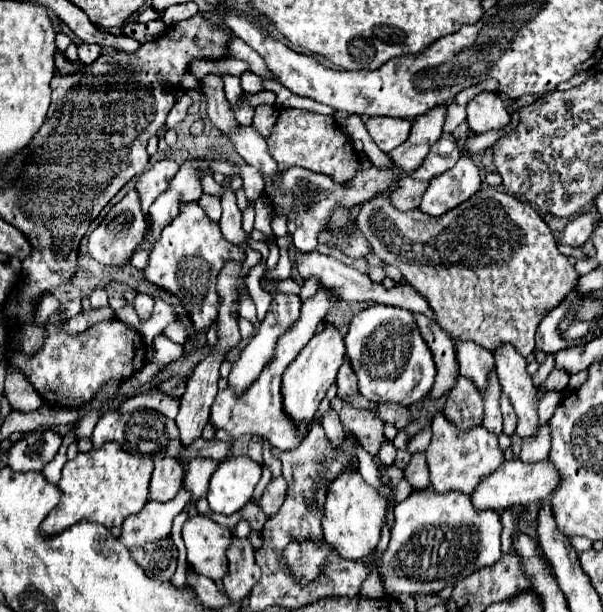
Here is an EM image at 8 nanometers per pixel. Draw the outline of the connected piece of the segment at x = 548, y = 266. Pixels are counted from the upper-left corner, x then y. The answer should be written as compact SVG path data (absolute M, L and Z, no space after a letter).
M478 191L474 193L470 199L466 199L464 203L460 203L458 207L446 211L444 215L440 217L432 217L432 215L424 215L422 211L414 209L414 211L398 211L390 205L388 201L388 195L380 195L368 203L362 205L360 213L358 213L358 219L356 219L356 225L360 229L360 233L366 237L366 241L370 243L370 249L372 253L386 265L394 265L400 269L400 273L404 275L404 279L418 291L426 297L426 301L430 303L434 315L436 315L436 321L440 323L440 327L444 331L448 331L452 335L454 341L474 341L490 351L494 351L498 345L504 345L504 343L510 343L516 347L516 351L524 357L528 357L532 351L534 351L534 333L536 333L536 327L538 323L542 321L542 317L552 311L554 307L558 307L562 303L562 299L576 289L578 285L578 273L576 269L570 265L568 257L562 255L558 251L558 245L556 245L556 239L552 235L552 229L546 225L546 221L542 219L542 215L532 209L528 203L522 203L522 201L516 201L516 197L510 197L508 193L504 191Z

